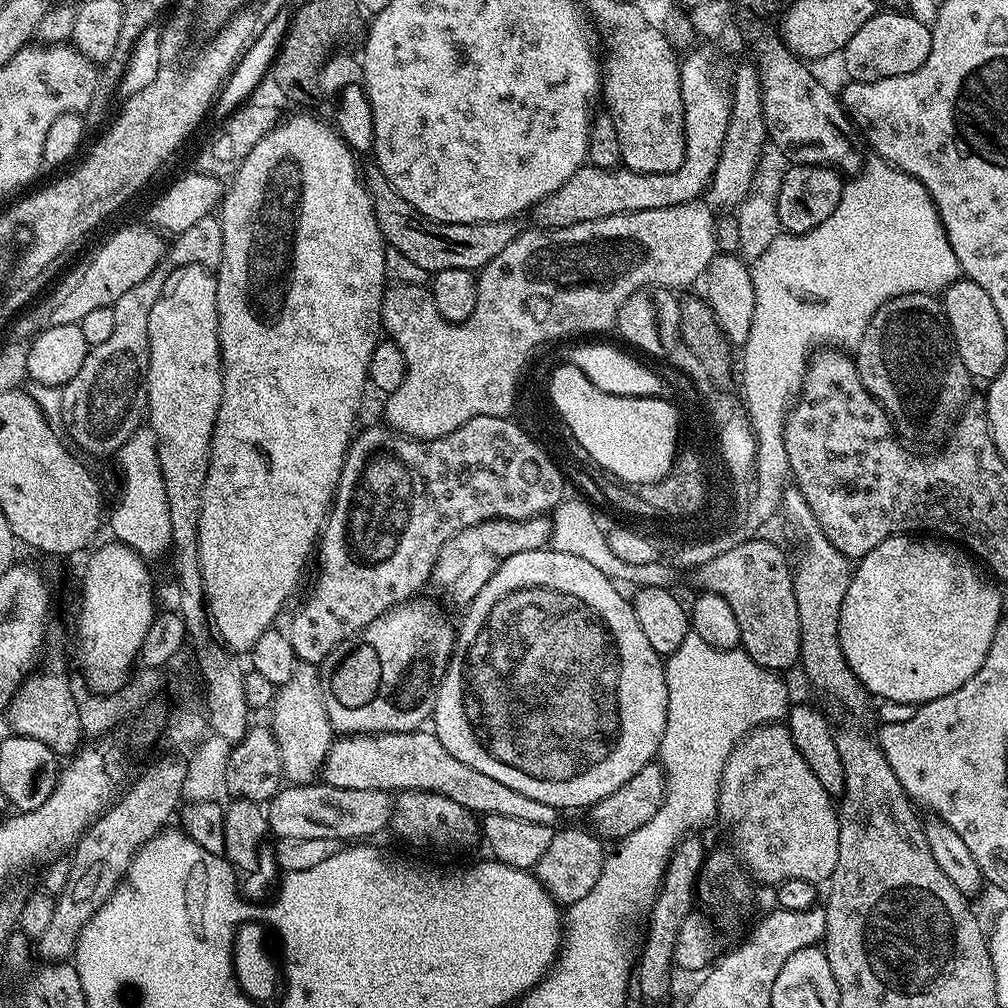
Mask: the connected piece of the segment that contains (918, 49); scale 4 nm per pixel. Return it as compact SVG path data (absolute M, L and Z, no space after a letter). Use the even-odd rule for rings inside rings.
M904 10L877 11L876 16L870 18L870 22L866 22L866 26L862 26L862 30L858 30L858 34L854 34L854 38L850 38L850 42L846 42L842 59L844 59L844 72L848 75L849 81L858 84L878 82L882 78L910 74L914 70L918 70L918 66L922 66L922 62L926 62L926 58L930 54L932 29L927 23L923 24L918 17L907 16L908 14Z

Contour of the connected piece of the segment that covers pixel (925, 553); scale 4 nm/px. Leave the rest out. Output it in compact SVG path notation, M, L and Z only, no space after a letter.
M912 534L891 536L878 546L874 546L874 550L870 550L870 554L860 557L855 565L850 586L846 590L846 598L842 602L840 641L842 642L842 654L846 654L846 662L850 666L850 670L854 670L858 682L862 682L862 686L868 692L869 697L875 698L880 702L889 700L890 702L910 703L919 706L930 702L934 698L942 698L946 694L958 690L958 686L962 686L970 678L974 678L974 674L982 666L982 662L990 650L990 642L994 638L997 626L1002 623L1002 616L1000 616L1000 592L995 586L997 587L981 571L977 561L967 551L961 550L955 543L941 542L936 538L920 539Z

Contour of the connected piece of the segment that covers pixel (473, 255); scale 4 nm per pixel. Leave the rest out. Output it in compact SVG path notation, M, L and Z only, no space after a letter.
M372 166L363 173L364 187L372 195L374 214L378 218L378 226L384 235L384 243L394 250L402 250L406 258L422 266L430 274L442 270L472 270L477 271L491 262L516 238L522 231L519 219L499 220L498 222L470 223L470 224L443 224L426 218L420 212L415 212L386 182L380 169Z

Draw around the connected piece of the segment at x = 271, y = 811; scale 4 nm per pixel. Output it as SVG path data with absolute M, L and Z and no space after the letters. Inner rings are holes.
M323 782L284 786L267 801L268 830L282 840L326 838L337 842L364 842L369 839L367 836L376 836L389 827L392 801L389 793L382 790L342 790Z

